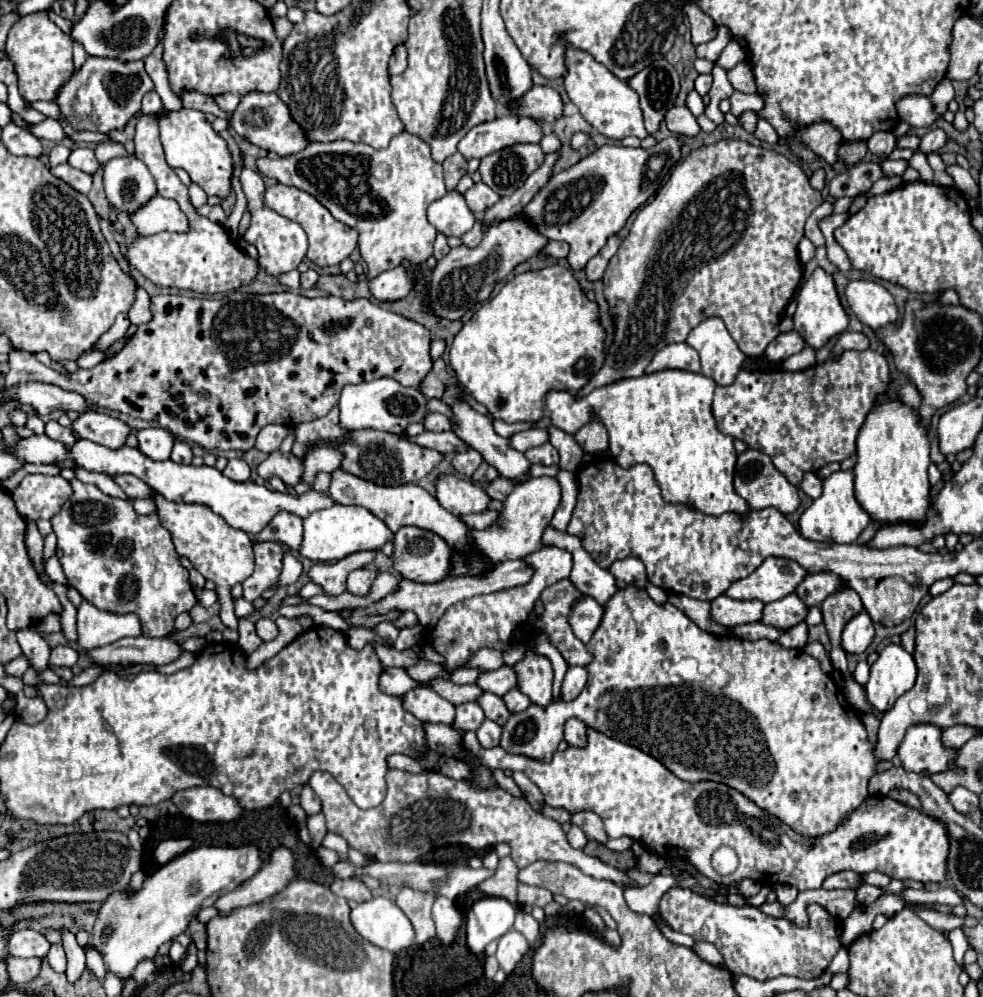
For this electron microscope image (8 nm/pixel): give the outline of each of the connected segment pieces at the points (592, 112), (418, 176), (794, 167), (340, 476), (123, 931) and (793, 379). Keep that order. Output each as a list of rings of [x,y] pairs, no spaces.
[[[566,46],[566,74],[564,74],[564,88],[568,98],[578,106],[580,114],[604,136],[622,140],[626,136],[638,136],[644,138],[648,132],[644,128],[642,110],[638,106],[636,92],[624,82],[616,80],[604,64],[596,62],[588,52],[580,52],[578,48]]]
[[[402,132],[390,140],[390,146],[376,150],[368,144],[354,144],[348,140],[336,142],[312,142],[298,154],[286,158],[258,158],[258,170],[286,186],[296,186],[312,194],[322,206],[326,206],[332,216],[358,232],[358,248],[368,266],[368,278],[376,278],[388,268],[396,268],[404,258],[414,262],[426,262],[432,256],[434,240],[438,230],[426,220],[426,208],[446,194],[442,164],[434,162],[430,156],[430,146],[414,134]]]
[[[720,140],[720,142],[712,144],[712,146],[698,148],[698,150],[690,152],[690,156],[672,170],[670,180],[658,190],[654,200],[644,204],[638,210],[638,214],[636,214],[636,218],[634,218],[634,222],[630,226],[628,236],[622,240],[618,252],[612,256],[608,268],[606,268],[604,294],[606,294],[606,298],[610,302],[610,312],[616,316],[616,340],[614,340],[614,346],[608,350],[606,362],[600,368],[600,372],[578,392],[578,396],[584,396],[584,394],[592,392],[594,388],[606,386],[606,384],[622,380],[622,378],[642,376],[646,366],[650,364],[652,356],[656,354],[656,350],[662,350],[670,342],[684,342],[688,338],[690,330],[696,328],[702,320],[706,320],[710,316],[718,316],[718,318],[724,320],[730,336],[738,342],[740,350],[746,356],[756,358],[756,356],[764,354],[766,346],[780,334],[778,324],[780,324],[780,320],[784,316],[784,310],[786,310],[790,298],[794,296],[794,292],[796,292],[796,288],[798,288],[798,284],[802,280],[802,264],[800,264],[800,258],[798,258],[798,242],[804,236],[804,224],[806,224],[808,216],[822,202],[824,202],[822,192],[814,190],[810,186],[810,180],[804,174],[804,170],[796,162],[788,160],[786,156],[782,156],[782,154],[778,154],[774,150],[758,148],[758,146],[752,146],[748,142],[740,142],[740,140]]]
[[[340,468],[332,472],[332,484],[330,484],[330,494],[338,504],[356,504],[356,506],[364,506],[366,510],[370,510],[374,516],[378,516],[380,520],[384,520],[384,524],[388,524],[388,528],[392,532],[396,532],[402,526],[418,526],[424,530],[430,530],[438,536],[442,536],[452,548],[456,550],[468,550],[468,526],[464,522],[460,522],[458,516],[454,516],[452,512],[448,512],[446,508],[442,508],[438,504],[438,500],[434,496],[430,496],[424,488],[416,486],[416,484],[402,484],[402,486],[378,486],[372,482],[366,482],[358,476],[346,474]]]
[[[244,844],[244,846],[238,846],[238,848],[232,848],[232,846],[200,846],[200,848],[192,848],[192,850],[176,856],[168,864],[160,866],[152,876],[148,876],[144,880],[142,890],[138,890],[134,894],[130,894],[130,892],[122,892],[122,894],[114,892],[112,896],[108,896],[108,900],[102,902],[102,906],[98,910],[98,920],[96,920],[90,944],[102,954],[104,964],[106,964],[108,970],[118,974],[120,978],[128,978],[128,976],[132,976],[138,962],[152,960],[156,956],[158,948],[164,942],[168,942],[174,936],[182,934],[186,930],[188,922],[192,918],[196,918],[196,914],[202,908],[212,906],[218,896],[234,890],[244,880],[252,878],[260,868],[262,868],[262,852],[260,852],[260,848],[256,844]]]
[[[844,350],[838,358],[830,356],[824,364],[806,370],[740,370],[728,386],[718,386],[714,394],[712,414],[722,434],[740,438],[748,448],[768,454],[774,466],[794,484],[800,486],[806,472],[818,472],[830,462],[842,462],[856,452],[856,434],[864,424],[874,398],[886,388],[888,362],[876,350]]]

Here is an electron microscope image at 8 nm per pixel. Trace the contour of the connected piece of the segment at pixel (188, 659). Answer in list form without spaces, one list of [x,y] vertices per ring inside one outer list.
[[[184,652],[180,660],[176,660],[174,664],[164,666],[164,668],[160,668],[160,670],[162,670],[162,672],[168,672],[168,674],[174,674],[174,672],[178,672],[178,670],[182,670],[182,668],[192,666],[192,664],[194,664],[194,660],[196,660],[196,654],[194,654],[194,652]]]

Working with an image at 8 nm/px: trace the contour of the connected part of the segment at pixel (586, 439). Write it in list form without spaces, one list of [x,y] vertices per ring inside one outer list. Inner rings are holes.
[[[592,420],[590,424],[582,426],[574,434],[574,438],[586,454],[598,454],[598,452],[608,450],[608,432],[598,420]]]

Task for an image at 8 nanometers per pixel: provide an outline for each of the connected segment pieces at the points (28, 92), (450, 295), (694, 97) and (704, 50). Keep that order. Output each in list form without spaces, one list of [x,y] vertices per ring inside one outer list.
[[[44,12],[20,18],[6,40],[6,54],[14,60],[18,72],[20,94],[26,102],[34,100],[54,100],[58,88],[70,78],[72,64],[72,40],[54,22],[48,20]]]
[[[516,214],[508,220],[490,226],[484,232],[482,244],[478,248],[468,248],[468,246],[452,248],[448,256],[444,256],[438,262],[438,266],[430,276],[432,282],[430,298],[432,298],[434,314],[444,320],[460,320],[472,306],[488,300],[496,284],[504,282],[518,264],[538,254],[546,244],[548,238],[540,236],[540,232],[536,232],[536,226],[526,216]]]
[[[692,90],[692,92],[686,96],[686,106],[688,106],[688,110],[690,110],[694,116],[704,114],[704,102],[702,102],[702,96],[700,96],[696,90]]]
[[[718,27],[718,34],[712,41],[712,44],[708,42],[696,47],[697,57],[715,62],[731,38],[730,31],[727,27]]]

